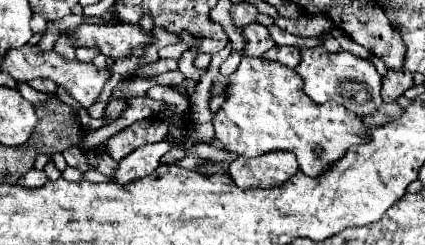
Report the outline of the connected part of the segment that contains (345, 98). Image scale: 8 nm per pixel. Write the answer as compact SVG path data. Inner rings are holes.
M313 47L301 51L301 63L297 65L295 73L305 81L305 93L317 101L337 101L343 103L351 113L365 117L375 113L381 105L381 75L377 73L375 65L371 61L359 59L347 51L339 53L327 53L325 47Z

